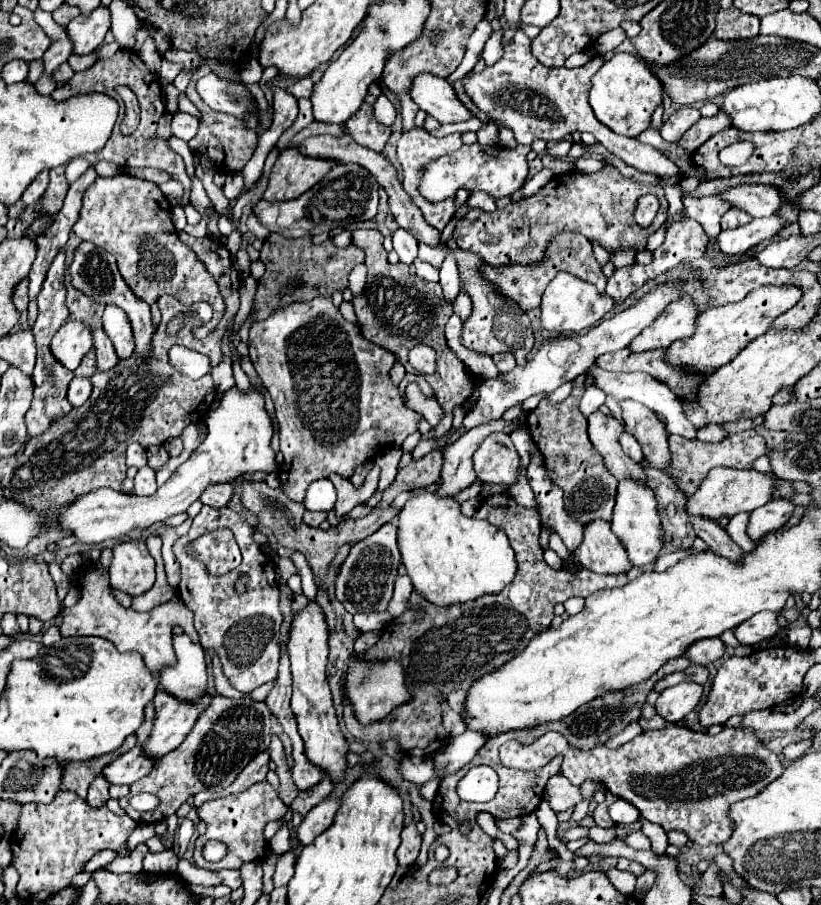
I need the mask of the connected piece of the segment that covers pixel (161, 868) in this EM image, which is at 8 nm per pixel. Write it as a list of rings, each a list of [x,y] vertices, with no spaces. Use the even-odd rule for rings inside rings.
[[[162,850],[158,854],[146,854],[144,872],[148,874],[172,874],[178,866],[178,856],[172,850]]]

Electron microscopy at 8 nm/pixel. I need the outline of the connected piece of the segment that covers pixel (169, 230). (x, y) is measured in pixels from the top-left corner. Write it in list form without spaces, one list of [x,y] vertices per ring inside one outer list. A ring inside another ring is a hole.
[[[134,176],[96,178],[96,182],[84,192],[80,218],[74,224],[74,234],[80,240],[88,240],[106,252],[110,252],[120,268],[122,278],[130,290],[146,304],[158,302],[162,294],[170,294],[184,306],[194,302],[208,302],[214,308],[214,316],[208,324],[192,328],[194,338],[204,340],[220,322],[224,314],[224,300],[216,286],[216,280],[208,276],[206,268],[196,260],[194,252],[178,240],[172,224],[172,206],[154,182]]]

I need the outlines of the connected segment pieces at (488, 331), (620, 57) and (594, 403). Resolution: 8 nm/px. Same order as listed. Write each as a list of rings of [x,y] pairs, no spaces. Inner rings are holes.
[[[456,250],[456,260],[458,260],[458,274],[462,280],[462,288],[474,302],[472,316],[470,320],[466,320],[460,334],[462,346],[478,354],[488,354],[488,356],[498,354],[498,352],[512,352],[518,364],[526,364],[526,354],[534,346],[534,332],[532,332],[530,318],[526,316],[526,312],[522,312],[522,308],[518,308],[518,304],[514,304],[512,300],[498,296],[494,292],[494,286],[490,286],[490,282],[486,282],[480,276],[482,260],[478,260],[478,256],[474,256],[472,252]]]
[[[618,52],[606,60],[604,66],[592,76],[592,90],[588,96],[594,116],[608,126],[612,132],[636,138],[644,128],[649,127],[656,106],[662,102],[662,84],[654,78],[648,64],[632,54]]]
[[[586,384],[586,392],[580,400],[580,412],[584,416],[590,416],[592,412],[600,410],[600,406],[604,404],[604,398],[606,398],[606,394],[600,388],[594,388],[594,384]]]

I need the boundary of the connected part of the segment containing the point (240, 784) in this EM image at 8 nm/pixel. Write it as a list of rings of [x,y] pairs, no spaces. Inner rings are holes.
[[[262,752],[258,754],[240,774],[238,778],[230,784],[230,794],[236,794],[236,792],[244,792],[246,788],[250,788],[252,784],[260,782],[260,780],[266,780],[266,774],[268,774],[268,752]]]

